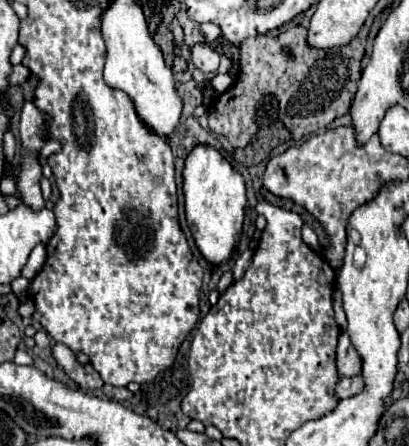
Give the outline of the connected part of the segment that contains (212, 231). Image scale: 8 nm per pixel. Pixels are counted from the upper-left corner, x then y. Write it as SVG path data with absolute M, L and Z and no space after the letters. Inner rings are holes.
M196 146L184 166L184 198L186 222L196 242L196 248L212 266L228 264L242 234L246 210L244 178L210 146Z

